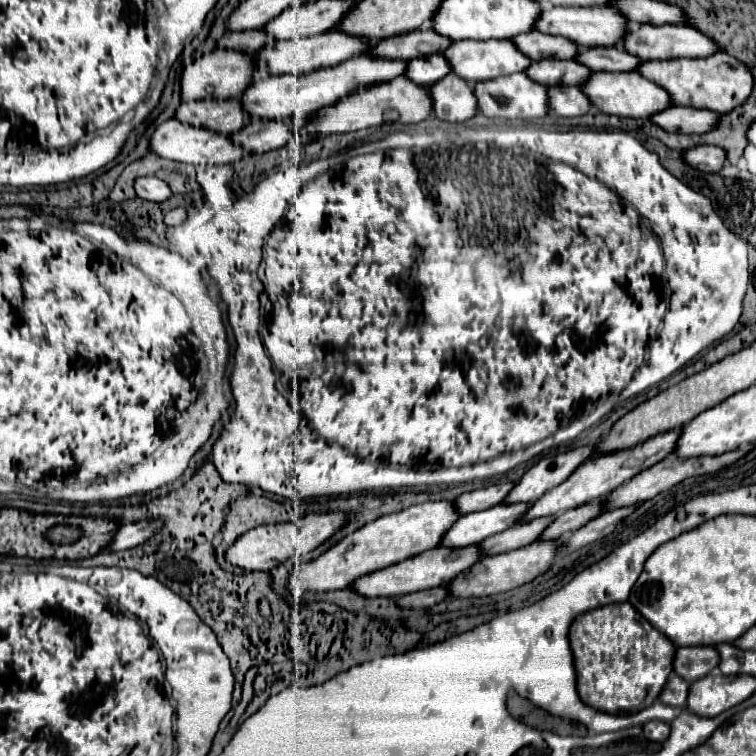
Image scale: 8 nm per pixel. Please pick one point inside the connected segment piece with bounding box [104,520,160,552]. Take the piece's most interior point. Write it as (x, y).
(129, 535)

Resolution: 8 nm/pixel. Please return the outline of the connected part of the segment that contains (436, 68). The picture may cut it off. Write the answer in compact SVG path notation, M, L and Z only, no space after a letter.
M430 54L424 58L414 58L406 62L404 76L418 86L432 86L450 72L450 66L444 62L442 54Z

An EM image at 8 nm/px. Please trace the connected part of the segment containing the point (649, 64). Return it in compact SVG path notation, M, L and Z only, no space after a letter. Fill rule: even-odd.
M716 52L706 58L670 58L670 60L644 60L636 68L644 78L658 84L670 94L670 102L676 106L706 108L718 114L734 110L752 92L752 76L746 64L728 56L726 52Z

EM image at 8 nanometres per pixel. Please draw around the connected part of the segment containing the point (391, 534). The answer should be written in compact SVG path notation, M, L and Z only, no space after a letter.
M448 500L424 502L424 504L410 506L406 510L394 512L394 514L380 516L378 520L344 536L340 542L336 542L332 548L328 548L318 558L314 558L306 564L298 564L290 572L288 590L296 600L300 600L306 592L342 590L364 574L392 566L404 558L420 554L428 548L436 548L440 544L440 534L444 534L444 530L448 530L448 526L452 526L452 522L458 516L460 514L454 512L452 502L448 502Z

